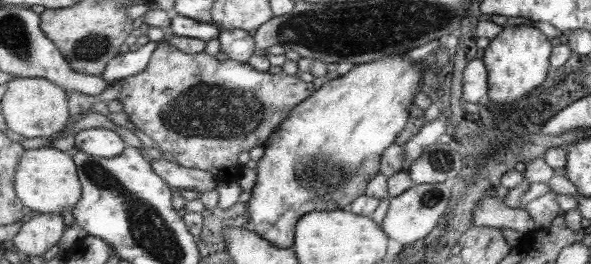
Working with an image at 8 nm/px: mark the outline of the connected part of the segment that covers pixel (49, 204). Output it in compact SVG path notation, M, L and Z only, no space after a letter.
M53 146L27 149L17 167L16 191L21 201L35 213L61 213L80 203L80 181L76 177L76 165L68 151Z

